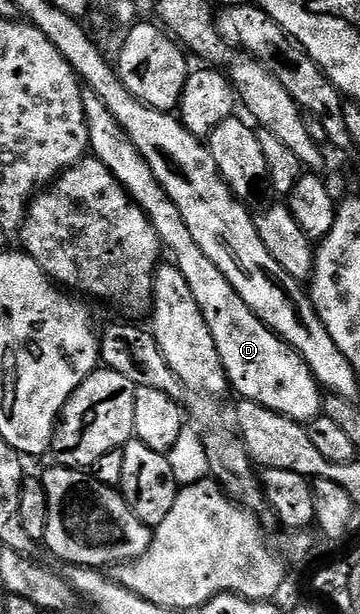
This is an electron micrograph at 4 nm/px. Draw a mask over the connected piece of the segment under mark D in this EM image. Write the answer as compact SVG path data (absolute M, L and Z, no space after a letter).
M85 90L81 93L83 114L87 122L89 135L89 152L105 166L126 190L133 200L145 211L145 217L157 231L164 251L171 255L179 274L187 278L187 286L191 286L191 295L199 310L203 310L203 318L207 318L207 327L211 330L211 338L215 338L215 346L219 350L219 358L223 362L223 370L229 379L230 389L242 400L250 400L264 408L275 410L293 420L308 422L323 412L323 392L313 377L313 371L306 366L303 358L294 348L290 348L280 336L275 335L259 317L239 298L237 291L223 278L223 270L199 250L195 238L191 238L191 230L183 222L183 214L179 214L179 206L167 198L159 178L147 166L147 158L139 154L135 142L115 122L115 114L107 110L107 105L99 98L99 94Z

